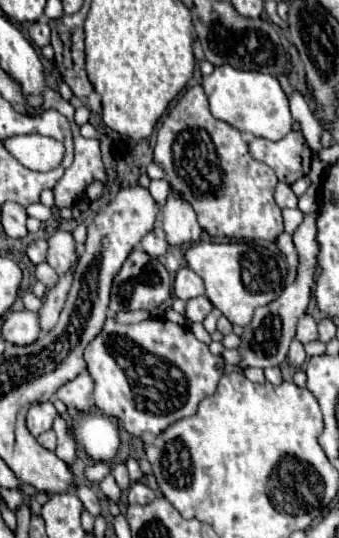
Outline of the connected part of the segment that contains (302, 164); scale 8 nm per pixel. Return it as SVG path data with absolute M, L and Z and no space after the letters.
M289 132L277 142L251 140L249 152L255 160L265 162L269 168L273 168L281 182L293 184L301 176L309 174L311 150L301 132Z

